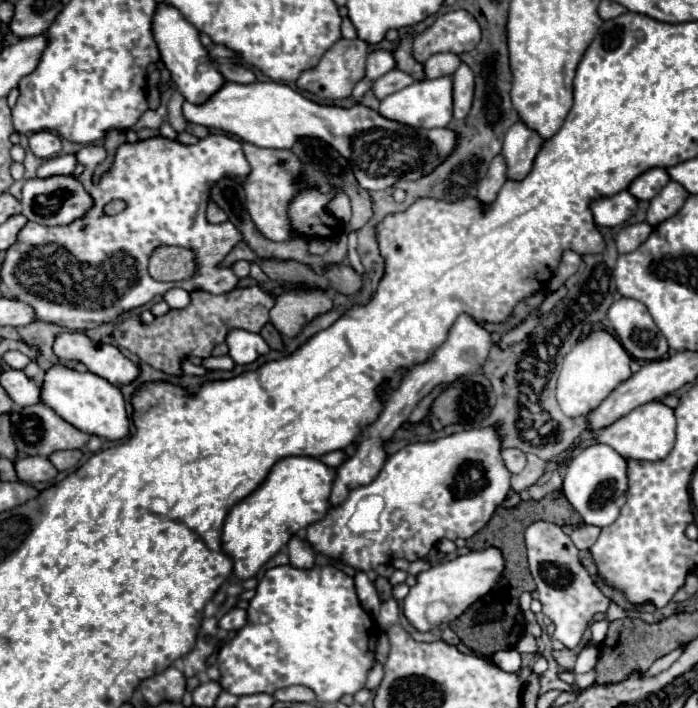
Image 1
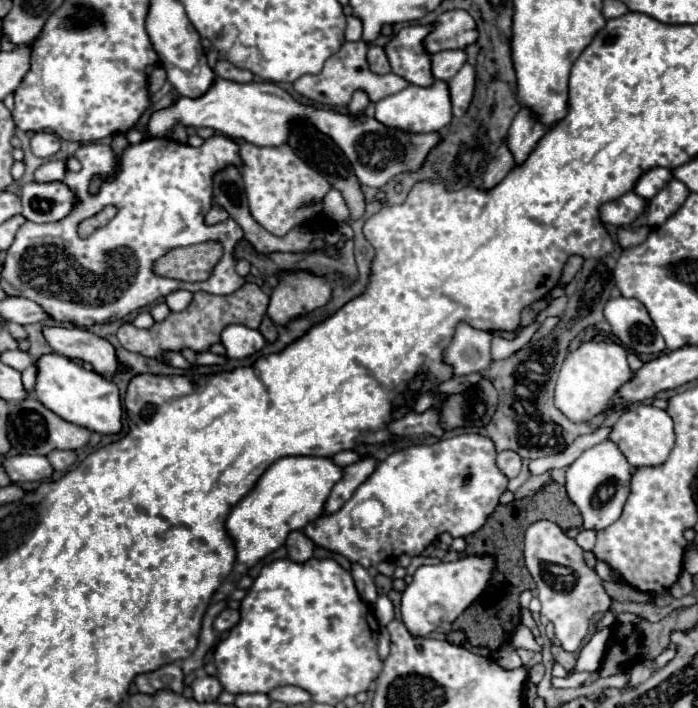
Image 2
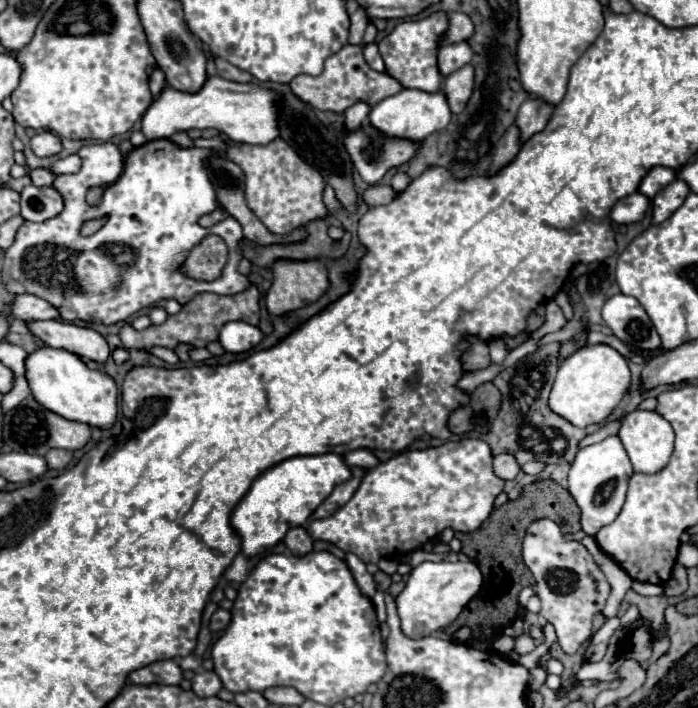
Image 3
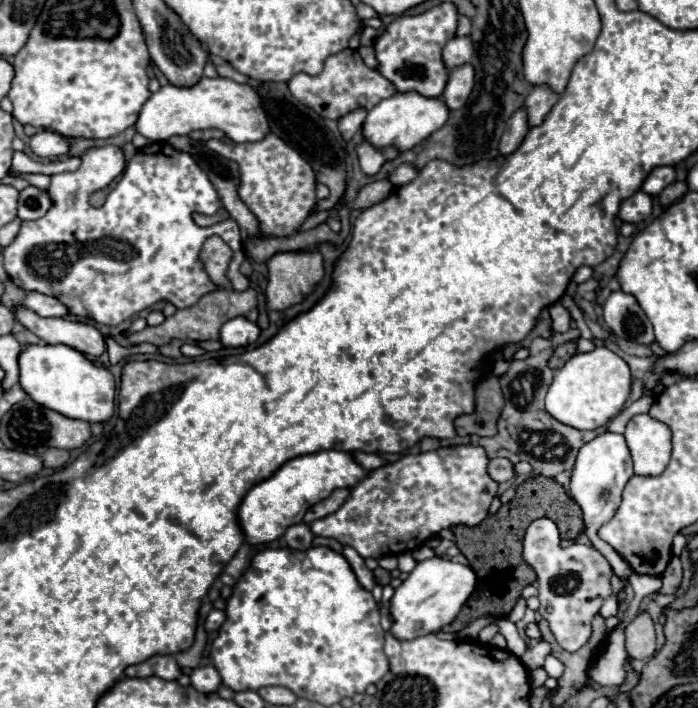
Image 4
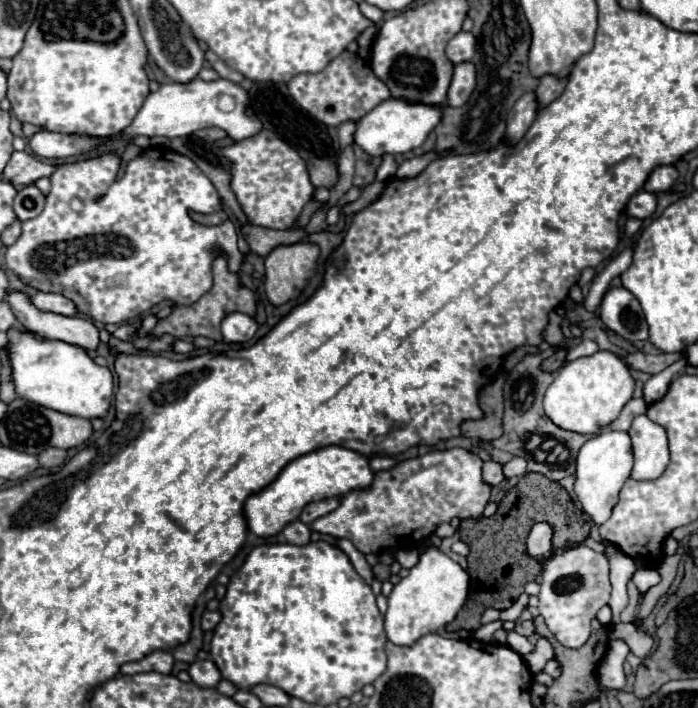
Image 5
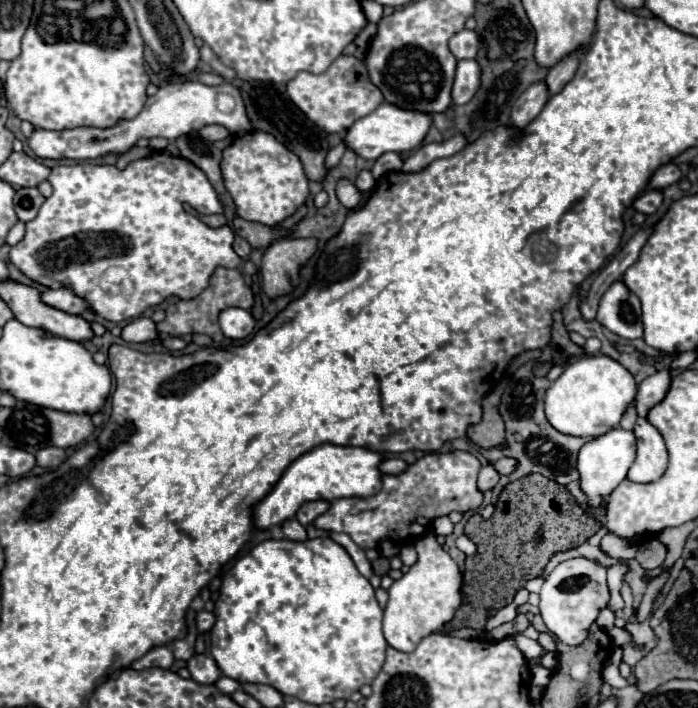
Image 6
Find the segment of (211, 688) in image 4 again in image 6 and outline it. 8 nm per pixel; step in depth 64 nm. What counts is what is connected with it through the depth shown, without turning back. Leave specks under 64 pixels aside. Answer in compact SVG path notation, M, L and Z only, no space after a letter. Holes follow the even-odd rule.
M192 656L188 660L188 670L192 674L192 680L200 684L216 684L216 680L222 676L220 668L210 656Z

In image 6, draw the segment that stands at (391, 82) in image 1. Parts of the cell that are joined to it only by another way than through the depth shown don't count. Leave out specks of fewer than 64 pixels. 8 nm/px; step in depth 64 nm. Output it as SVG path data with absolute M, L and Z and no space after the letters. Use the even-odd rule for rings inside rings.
M340 56L330 64L330 68L322 74L300 72L296 78L288 82L288 96L298 104L298 108L318 124L324 132L346 132L356 120L370 114L376 106L384 102L380 88L376 88L368 76L366 64L356 56Z

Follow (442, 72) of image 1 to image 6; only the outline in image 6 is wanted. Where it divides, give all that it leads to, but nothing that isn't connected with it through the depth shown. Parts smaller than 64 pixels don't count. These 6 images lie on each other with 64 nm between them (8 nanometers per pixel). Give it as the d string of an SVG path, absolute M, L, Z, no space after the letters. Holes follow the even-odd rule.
M462 30L450 38L450 52L456 60L470 60L478 52L478 36L474 30Z

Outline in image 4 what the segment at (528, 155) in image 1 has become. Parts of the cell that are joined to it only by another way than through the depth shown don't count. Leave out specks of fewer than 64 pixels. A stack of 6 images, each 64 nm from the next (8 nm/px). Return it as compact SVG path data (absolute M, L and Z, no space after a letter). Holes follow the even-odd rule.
M536 86L528 98L524 100L524 110L528 116L528 126L540 126L546 118L546 114L552 110L552 106L558 102L558 94L554 94L550 88L546 86Z

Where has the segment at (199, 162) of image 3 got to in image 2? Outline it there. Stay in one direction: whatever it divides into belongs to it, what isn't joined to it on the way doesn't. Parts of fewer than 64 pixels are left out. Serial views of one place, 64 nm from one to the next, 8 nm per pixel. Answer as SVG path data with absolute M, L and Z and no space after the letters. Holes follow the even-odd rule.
M216 134L198 148L168 138L148 138L140 144L130 144L118 158L116 174L100 186L98 194L90 194L88 190L90 146L92 144L84 144L78 148L78 154L74 154L82 162L82 170L64 176L64 182L78 192L82 206L74 208L74 212L58 224L24 222L14 244L6 250L2 280L18 290L18 296L34 300L56 322L90 328L92 322L120 320L164 298L172 290L230 294L244 284L244 278L234 270L236 260L232 256L234 246L242 240L242 230L230 218L214 226L204 222L204 214L210 208L214 174L228 166L242 164L234 140ZM106 204L118 206L114 220L94 230L88 238L80 238L76 234L78 224L98 214ZM202 242L220 242L224 248L222 258L206 282L180 282L160 278L152 272L154 260L166 250Z

